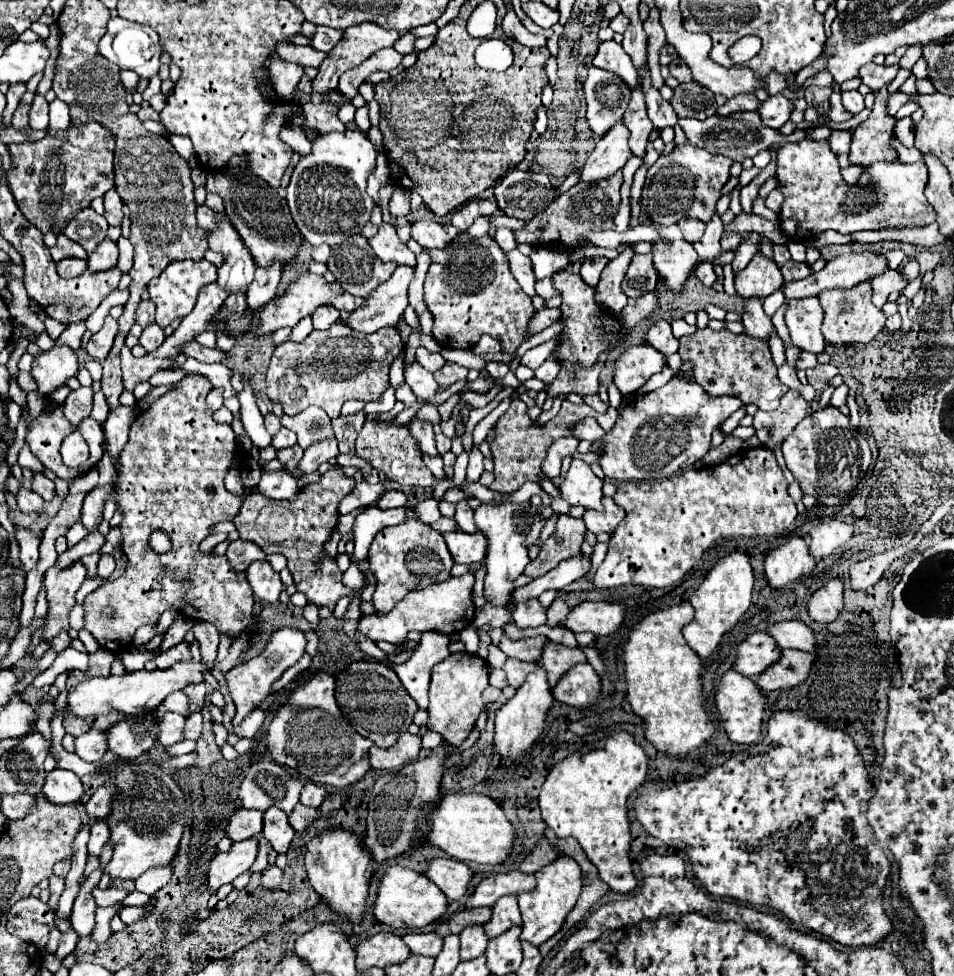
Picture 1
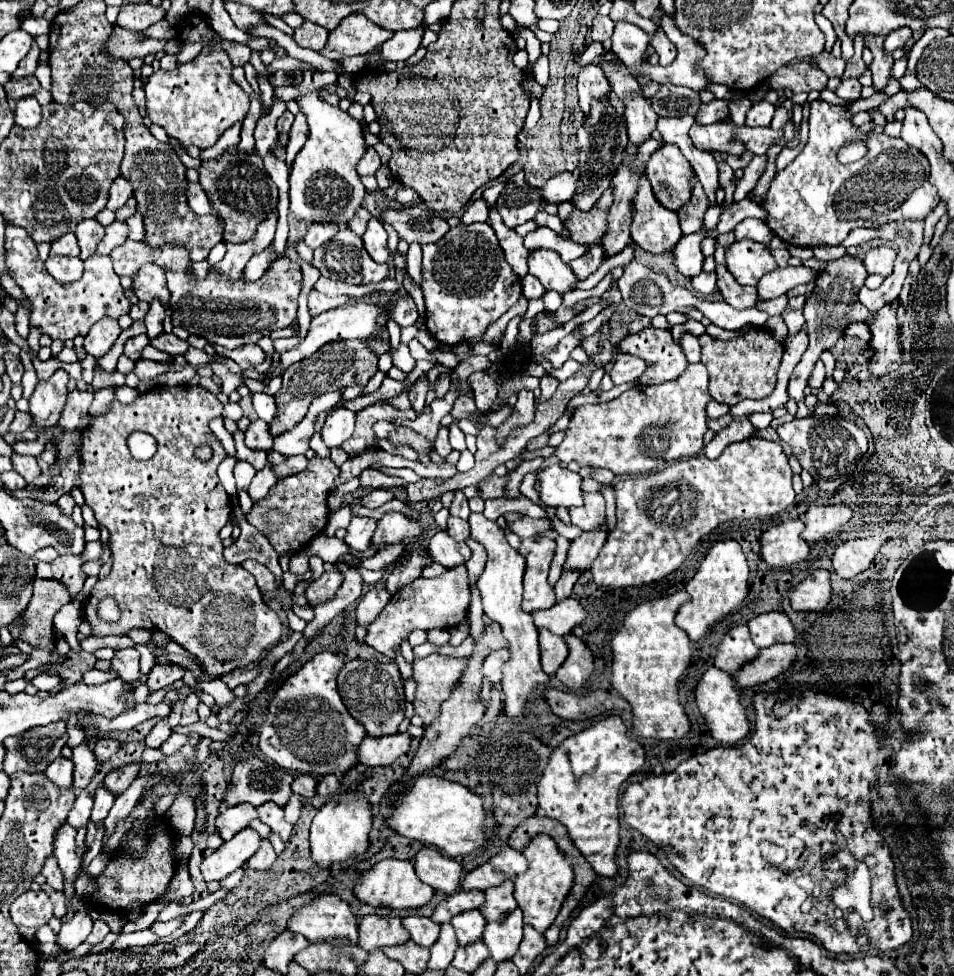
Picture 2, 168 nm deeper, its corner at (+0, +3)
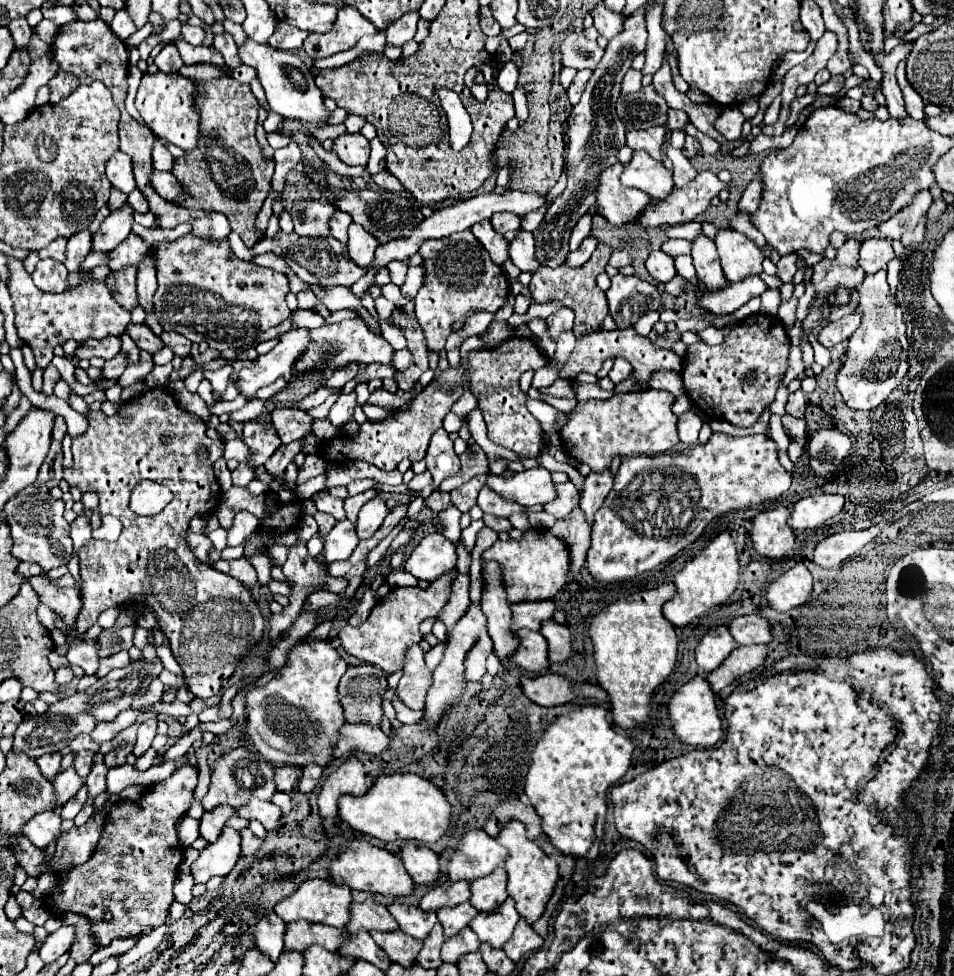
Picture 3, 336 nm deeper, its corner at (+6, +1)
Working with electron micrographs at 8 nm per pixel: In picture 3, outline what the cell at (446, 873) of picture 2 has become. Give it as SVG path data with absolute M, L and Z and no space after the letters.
M413 840L405 842L399 852L407 874L415 884L427 884L431 886L439 876L439 862L437 854L427 848L425 844L417 844Z

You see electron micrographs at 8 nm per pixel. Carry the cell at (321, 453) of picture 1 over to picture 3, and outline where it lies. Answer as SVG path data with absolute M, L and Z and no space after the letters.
M351 392L351 394L341 394L339 400L337 400L337 402L331 406L331 410L329 410L329 418L331 418L333 426L341 428L345 422L349 422L351 416L353 416L355 404L357 404L357 394L355 394L355 392Z

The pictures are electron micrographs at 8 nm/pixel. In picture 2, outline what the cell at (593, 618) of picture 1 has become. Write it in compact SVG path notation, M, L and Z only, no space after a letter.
M567 598L561 604L555 604L553 608L533 612L533 618L537 628L547 628L555 636L565 636L577 624L583 624L587 620L587 610L577 600Z

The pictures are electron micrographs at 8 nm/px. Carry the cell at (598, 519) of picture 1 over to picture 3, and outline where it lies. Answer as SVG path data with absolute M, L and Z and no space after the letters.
M563 482L563 484L555 484L555 492L557 492L555 500L547 502L543 510L553 514L555 518L567 518L567 512L571 512L579 504L577 488L573 486L573 482Z

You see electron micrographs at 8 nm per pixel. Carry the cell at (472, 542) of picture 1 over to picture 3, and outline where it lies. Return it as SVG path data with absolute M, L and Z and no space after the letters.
M439 532L427 534L407 556L403 568L411 572L417 580L435 582L439 576L449 572L457 564L455 546L445 540Z

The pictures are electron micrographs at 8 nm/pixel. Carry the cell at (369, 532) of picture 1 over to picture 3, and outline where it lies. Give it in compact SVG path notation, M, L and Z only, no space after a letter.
M341 520L333 526L333 530L325 536L325 548L323 548L323 562L331 564L337 560L347 560L355 546L359 544L359 538L355 534L355 528L349 520Z

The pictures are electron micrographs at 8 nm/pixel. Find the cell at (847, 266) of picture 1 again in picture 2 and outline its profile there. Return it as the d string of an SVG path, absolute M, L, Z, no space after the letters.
M807 266L777 268L777 272L769 272L769 276L763 276L761 284L757 284L757 292L759 292L761 300L777 298L777 296L791 292L799 284L815 282L819 276L821 276L821 272L807 268Z

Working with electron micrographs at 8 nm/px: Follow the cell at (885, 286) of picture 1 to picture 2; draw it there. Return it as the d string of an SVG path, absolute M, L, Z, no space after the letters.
M877 246L877 248L871 248L867 254L865 254L865 268L869 274L881 274L883 278L887 278L891 272L893 272L893 262L895 262L895 256L897 252L887 248L887 246Z

